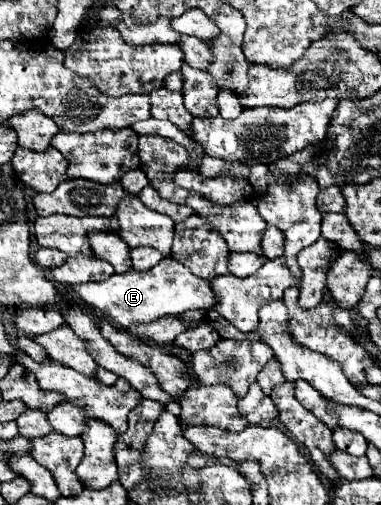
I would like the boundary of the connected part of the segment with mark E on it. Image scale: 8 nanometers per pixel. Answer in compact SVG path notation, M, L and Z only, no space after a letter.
M163 258L155 268L145 272L131 270L127 274L113 274L103 282L73 286L73 292L77 292L77 298L81 298L85 304L93 304L93 310L99 316L113 320L113 324L121 328L129 328L131 324L147 324L163 316L177 316L187 310L207 312L219 304L211 282L193 276L189 268L173 258Z

